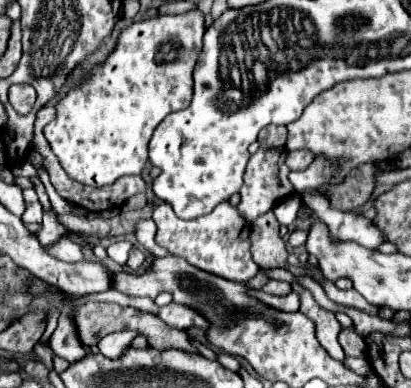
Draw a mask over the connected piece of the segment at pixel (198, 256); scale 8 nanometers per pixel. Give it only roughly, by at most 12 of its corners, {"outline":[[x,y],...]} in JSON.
{"outline":[[228,201],[190,221],[160,203],[156,243],[226,281],[260,271]]}

